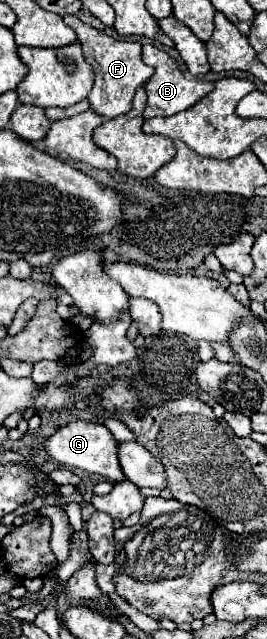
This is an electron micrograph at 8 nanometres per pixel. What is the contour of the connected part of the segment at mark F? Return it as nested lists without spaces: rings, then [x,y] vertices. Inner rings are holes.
[[[63,16],[63,22],[71,26],[83,46],[83,56],[95,72],[95,84],[87,96],[93,112],[105,118],[117,118],[131,110],[131,100],[135,90],[153,76],[153,68],[141,60],[141,44],[127,40],[113,40],[103,32],[83,24],[77,16]]]

